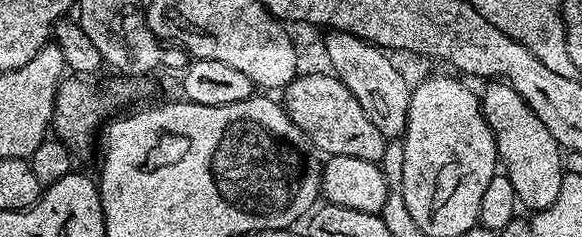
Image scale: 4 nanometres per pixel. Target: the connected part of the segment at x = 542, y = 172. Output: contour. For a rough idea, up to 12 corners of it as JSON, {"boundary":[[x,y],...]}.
{"boundary":[[498,79],[483,117],[516,202],[549,207],[565,157],[545,123]]}

